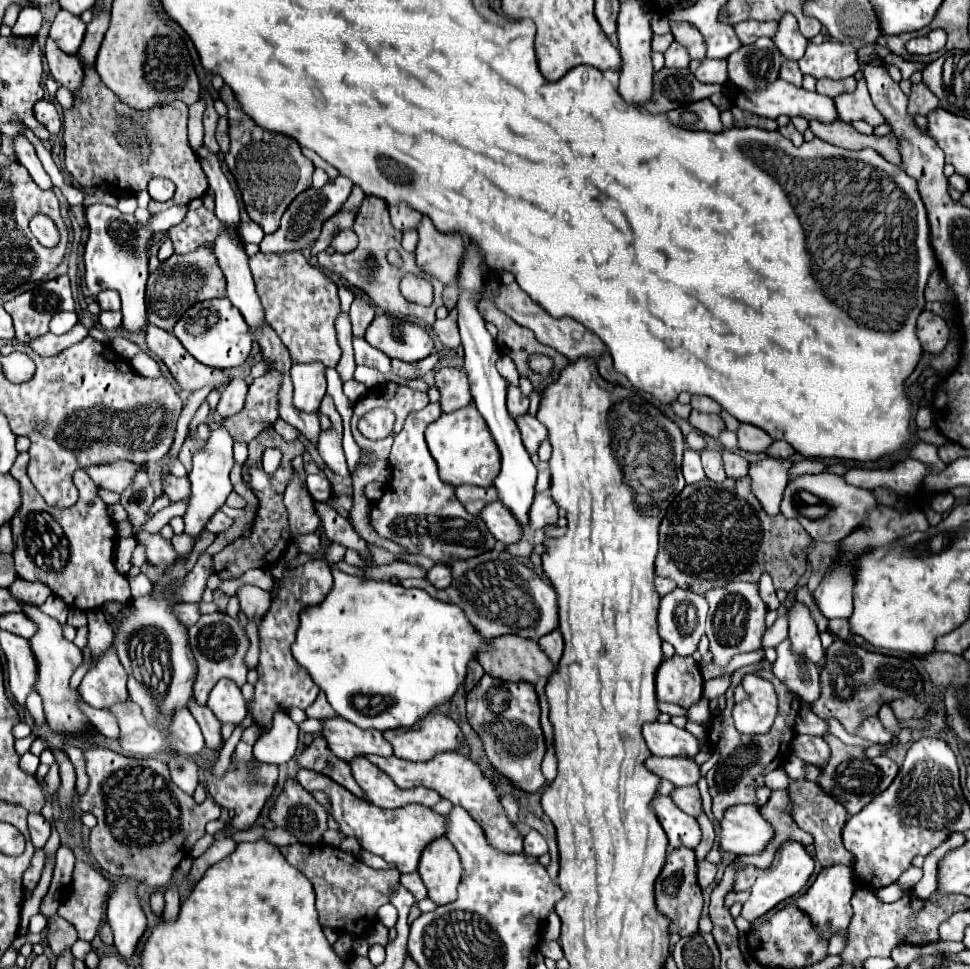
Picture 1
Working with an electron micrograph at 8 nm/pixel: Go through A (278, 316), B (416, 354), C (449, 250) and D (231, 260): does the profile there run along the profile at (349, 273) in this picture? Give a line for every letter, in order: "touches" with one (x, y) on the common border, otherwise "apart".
A: touches (324, 269)
B: touches (407, 319)
C: touches (427, 273)
D: apart

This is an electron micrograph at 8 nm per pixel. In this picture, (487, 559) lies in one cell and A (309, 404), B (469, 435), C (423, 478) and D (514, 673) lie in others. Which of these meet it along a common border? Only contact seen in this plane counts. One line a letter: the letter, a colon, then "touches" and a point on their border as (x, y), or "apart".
A: apart
B: apart
C: touches (478, 555)
D: touches (515, 635)

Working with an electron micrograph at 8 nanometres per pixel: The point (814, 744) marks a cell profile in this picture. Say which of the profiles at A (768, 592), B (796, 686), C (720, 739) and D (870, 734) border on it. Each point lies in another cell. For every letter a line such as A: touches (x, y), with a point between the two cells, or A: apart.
A: apart
B: apart
C: touches (791, 742)
D: apart

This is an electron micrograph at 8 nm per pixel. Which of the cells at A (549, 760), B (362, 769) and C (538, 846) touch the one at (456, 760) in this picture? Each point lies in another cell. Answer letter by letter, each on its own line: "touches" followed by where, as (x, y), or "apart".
A: apart
B: touches (397, 784)
C: touches (522, 844)

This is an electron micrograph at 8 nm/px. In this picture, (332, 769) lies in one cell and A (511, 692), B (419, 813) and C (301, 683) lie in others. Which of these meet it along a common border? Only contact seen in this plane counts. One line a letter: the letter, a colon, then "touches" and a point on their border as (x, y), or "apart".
A: apart
B: touches (336, 782)
C: apart

